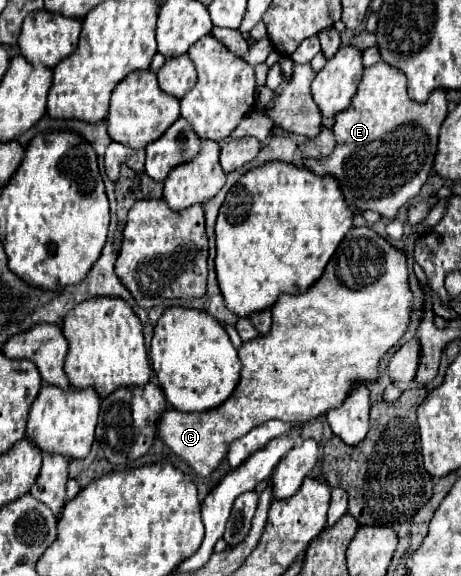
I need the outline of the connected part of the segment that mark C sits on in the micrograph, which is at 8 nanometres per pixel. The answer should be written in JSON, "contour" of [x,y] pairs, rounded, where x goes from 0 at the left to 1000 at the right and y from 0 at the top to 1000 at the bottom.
{"contour":[[[781,392],[781,396],[764,396],[746,417],[738,420],[733,434],[725,438],[720,451],[707,458],[707,469],[703,476],[685,486],[685,493],[677,493],[677,500],[668,500],[659,510],[642,510],[642,514],[607,514],[607,521],[599,521],[599,528],[590,531],[590,569],[581,580],[573,583],[560,583],[555,590],[542,590],[542,594],[529,594],[516,608],[516,618],[521,618],[521,628],[525,628],[525,653],[521,653],[521,663],[512,670],[512,677],[503,681],[503,688],[482,698],[473,708],[456,708],[456,712],[443,712],[443,715],[390,715],[382,708],[364,708],[356,712],[356,719],[347,722],[343,729],[343,760],[395,799],[403,799],[412,806],[412,813],[430,823],[430,826],[456,826],[464,819],[464,813],[482,802],[482,795],[490,792],[495,785],[495,774],[512,764],[512,760],[525,760],[529,753],[538,753],[551,740],[564,740],[590,726],[603,726],[612,733],[625,733],[625,736],[642,736],[642,733],[668,733],[668,729],[681,729],[685,722],[711,715],[716,708],[729,708],[729,701],[738,701],[738,694],[746,694],[746,688],[755,684],[759,677],[759,667],[764,663],[803,663],[816,656],[816,646],[820,646],[820,632],[829,625],[829,618],[863,597],[863,590],[872,587],[872,580],[881,576],[881,566],[885,566],[885,556],[889,556],[889,531],[894,531],[894,507],[885,500],[885,465],[881,465],[881,444],[876,438],[859,434],[855,427],[846,427],[846,420],[829,410],[820,410],[811,399],[803,399],[798,392]]]}

